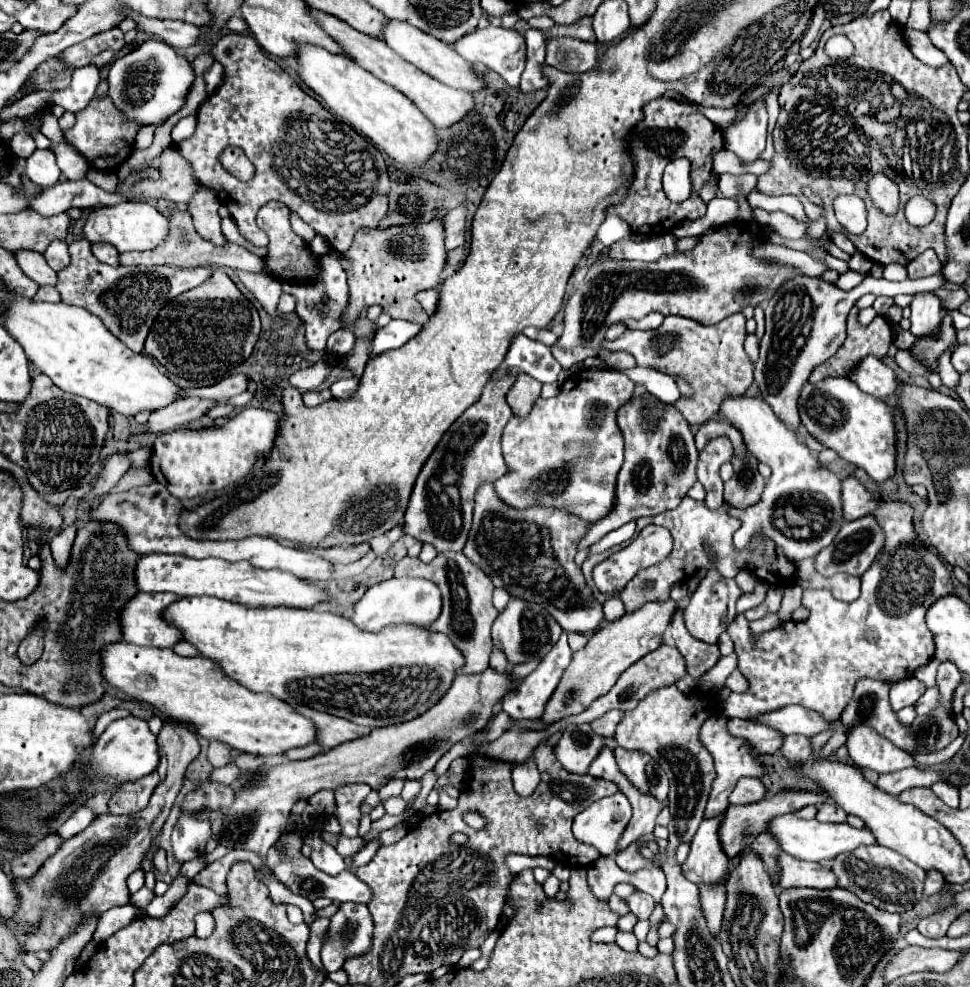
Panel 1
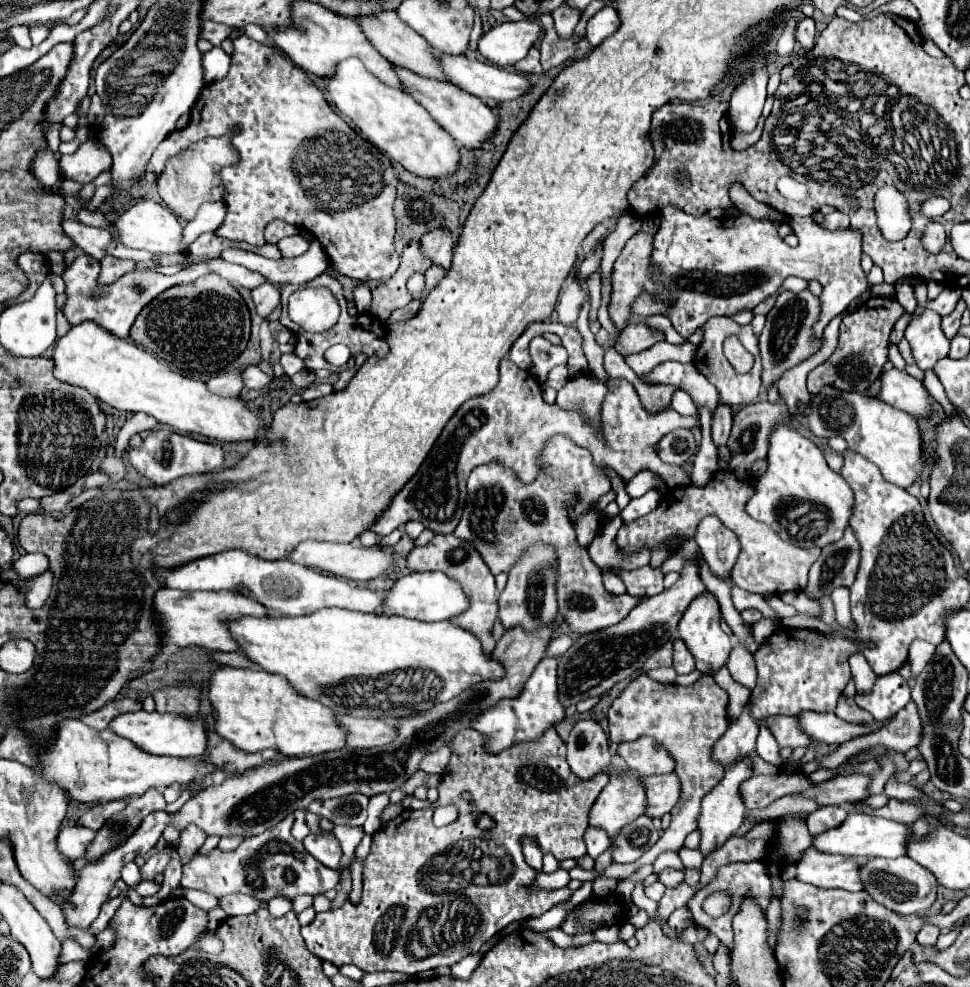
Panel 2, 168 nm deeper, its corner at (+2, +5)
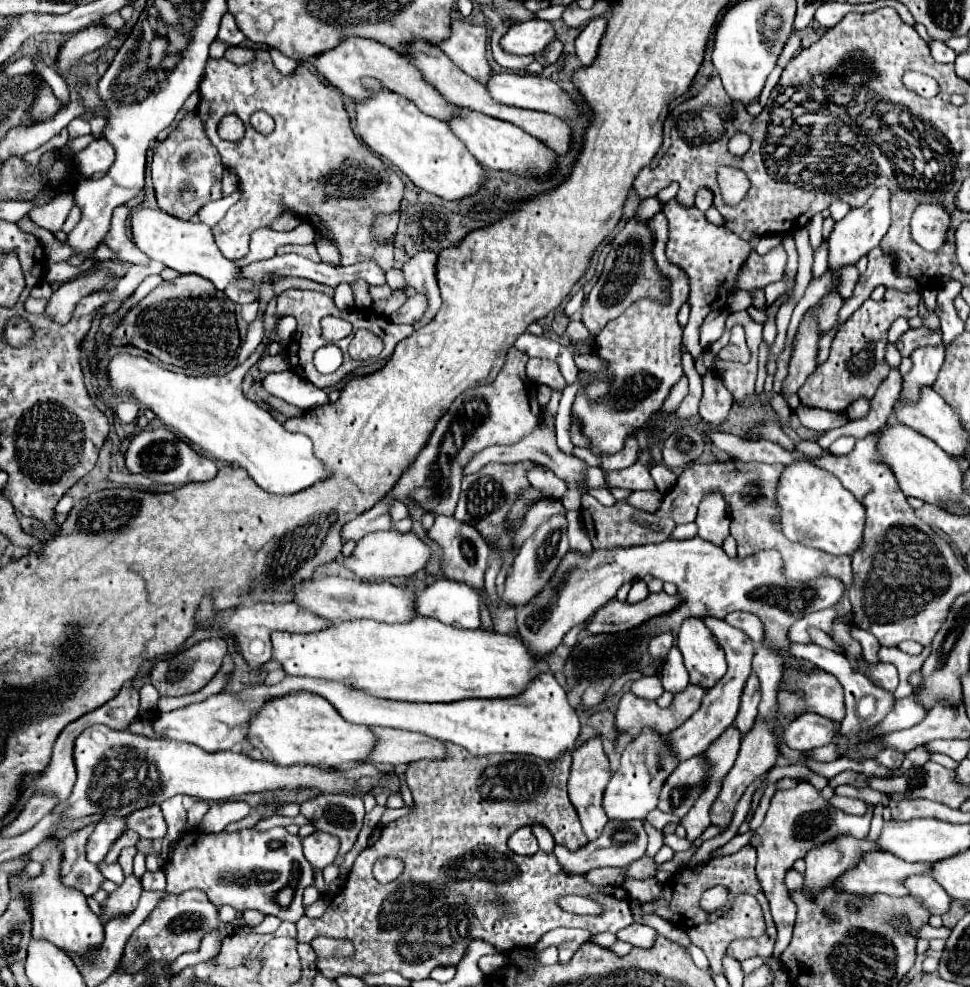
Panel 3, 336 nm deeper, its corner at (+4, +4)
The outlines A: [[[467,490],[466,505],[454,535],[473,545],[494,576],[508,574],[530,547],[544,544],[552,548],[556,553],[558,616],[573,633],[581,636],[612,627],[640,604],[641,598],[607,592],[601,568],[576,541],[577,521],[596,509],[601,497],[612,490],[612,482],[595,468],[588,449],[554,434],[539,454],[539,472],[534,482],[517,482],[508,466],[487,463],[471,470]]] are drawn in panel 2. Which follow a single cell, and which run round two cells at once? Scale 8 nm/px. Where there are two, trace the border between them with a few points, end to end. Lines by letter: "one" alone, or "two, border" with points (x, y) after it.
A: one

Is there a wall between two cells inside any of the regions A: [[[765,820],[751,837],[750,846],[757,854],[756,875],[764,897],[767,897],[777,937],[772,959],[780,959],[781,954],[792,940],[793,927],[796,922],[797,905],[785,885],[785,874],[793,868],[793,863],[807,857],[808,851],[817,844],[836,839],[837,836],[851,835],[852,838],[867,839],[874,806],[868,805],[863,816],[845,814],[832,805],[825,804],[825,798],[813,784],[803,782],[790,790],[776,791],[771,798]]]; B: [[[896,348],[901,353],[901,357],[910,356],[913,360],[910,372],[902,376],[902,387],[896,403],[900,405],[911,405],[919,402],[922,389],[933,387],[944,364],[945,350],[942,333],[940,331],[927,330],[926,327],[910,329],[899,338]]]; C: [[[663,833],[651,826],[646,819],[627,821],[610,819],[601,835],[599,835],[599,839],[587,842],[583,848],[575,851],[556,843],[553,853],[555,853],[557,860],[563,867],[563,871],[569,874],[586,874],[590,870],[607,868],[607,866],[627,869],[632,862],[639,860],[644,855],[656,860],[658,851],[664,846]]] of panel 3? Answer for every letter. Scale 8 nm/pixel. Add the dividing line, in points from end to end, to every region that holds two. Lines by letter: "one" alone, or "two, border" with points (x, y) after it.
A: one
B: two, border (942, 344), (920, 346), (911, 356)
C: two, border (642, 820), (642, 825), (647, 835), (645, 854)

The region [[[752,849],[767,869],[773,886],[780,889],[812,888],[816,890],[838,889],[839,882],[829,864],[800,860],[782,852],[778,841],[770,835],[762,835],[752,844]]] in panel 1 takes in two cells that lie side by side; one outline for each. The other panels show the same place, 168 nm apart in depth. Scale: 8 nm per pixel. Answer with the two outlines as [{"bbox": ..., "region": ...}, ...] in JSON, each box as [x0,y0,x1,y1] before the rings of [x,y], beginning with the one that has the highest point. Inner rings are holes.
[{"bbox":[752,835,782,888],"region":[[[762,835],[762,837],[759,837],[759,839],[752,844],[752,849],[754,849],[756,855],[762,859],[773,886],[778,888],[780,882],[778,858],[782,853],[780,844],[778,844],[778,841],[776,841],[774,837]]]},{"bbox":[780,852,839,890],"region":[[[782,852],[780,866],[780,889],[812,888],[816,890],[838,889],[839,882],[829,864],[800,860]]]}]

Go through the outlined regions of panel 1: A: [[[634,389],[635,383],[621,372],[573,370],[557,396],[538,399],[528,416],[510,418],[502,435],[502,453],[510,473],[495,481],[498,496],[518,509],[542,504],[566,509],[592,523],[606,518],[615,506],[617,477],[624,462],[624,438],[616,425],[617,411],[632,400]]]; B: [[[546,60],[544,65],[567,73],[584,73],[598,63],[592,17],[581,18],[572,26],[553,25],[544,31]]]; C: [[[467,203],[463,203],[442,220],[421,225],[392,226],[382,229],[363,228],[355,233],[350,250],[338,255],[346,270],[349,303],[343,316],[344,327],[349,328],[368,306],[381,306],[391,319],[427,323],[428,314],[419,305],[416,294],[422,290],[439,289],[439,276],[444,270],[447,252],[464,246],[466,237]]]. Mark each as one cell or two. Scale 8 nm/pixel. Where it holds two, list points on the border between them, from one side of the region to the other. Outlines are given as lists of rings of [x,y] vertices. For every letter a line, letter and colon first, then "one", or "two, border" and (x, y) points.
A: one
B: two, border (546, 38), (568, 35), (576, 39), (595, 43)
C: two, border (442, 220), (443, 245), (447, 251)

